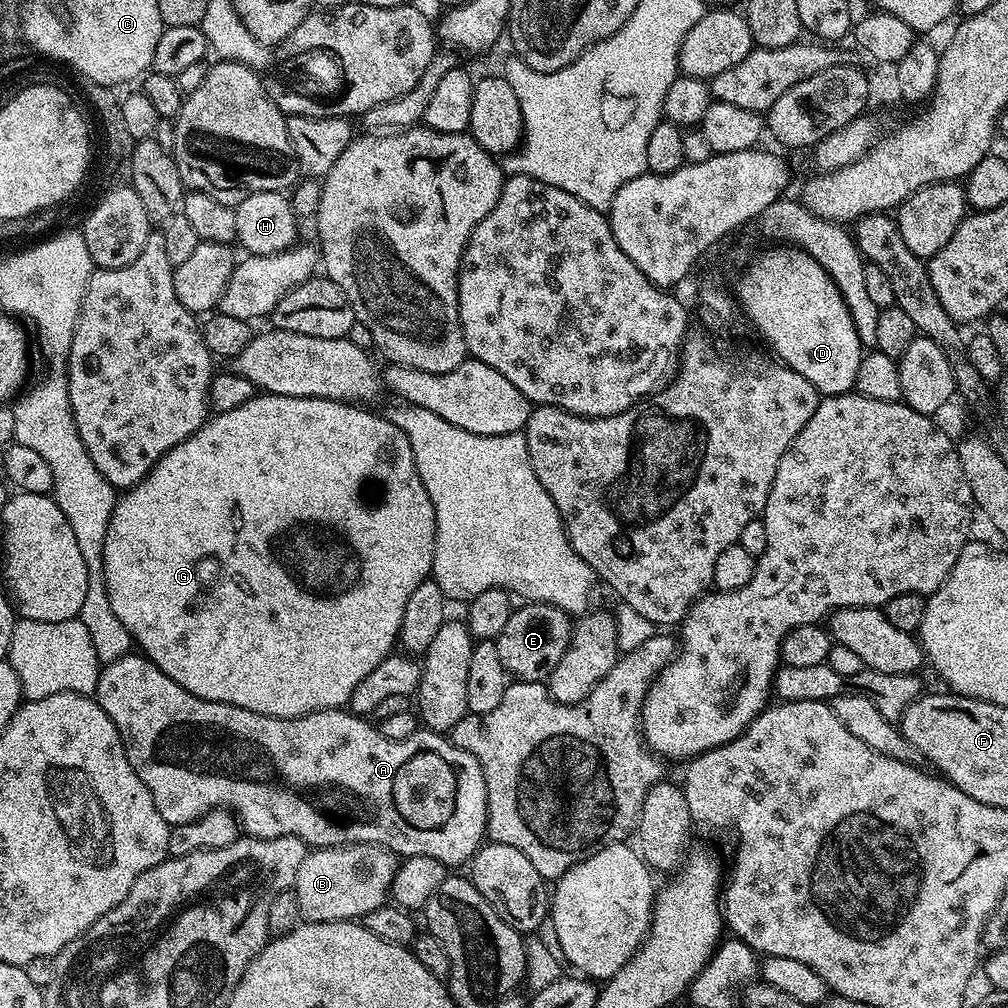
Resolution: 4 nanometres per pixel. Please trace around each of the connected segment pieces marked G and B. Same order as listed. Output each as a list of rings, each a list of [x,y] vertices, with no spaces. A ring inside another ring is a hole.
[[[257,394],[257,395],[256,395],[256,396],[255,396],[255,397],[254,397],[254,398],[250,398],[250,402],[242,402],[242,406],[238,406],[238,407],[236,407],[236,408],[235,408],[235,410],[226,410],[226,411],[225,411],[225,412],[217,412],[217,413],[215,413],[215,414],[212,414],[212,415],[209,415],[209,417],[208,417],[208,419],[207,419],[207,420],[205,420],[205,422],[204,422],[204,425],[203,425],[203,426],[201,426],[201,428],[199,428],[199,430],[198,430],[198,431],[197,431],[197,432],[196,432],[196,433],[195,433],[195,434],[193,434],[193,436],[191,436],[191,437],[190,437],[190,438],[186,438],[186,442],[182,442],[182,443],[181,443],[181,444],[179,444],[179,445],[178,445],[178,446],[174,446],[174,450],[170,450],[170,451],[169,451],[169,452],[167,452],[167,453],[166,453],[166,455],[165,455],[165,456],[163,456],[163,458],[161,458],[161,459],[160,459],[160,460],[159,460],[159,461],[158,461],[158,462],[157,462],[157,463],[156,463],[156,465],[154,465],[154,467],[152,467],[152,469],[151,469],[151,470],[150,470],[150,474],[146,474],[146,478],[142,478],[142,479],[141,479],[141,480],[139,480],[139,481],[138,481],[138,482],[137,482],[137,484],[135,484],[135,486],[133,486],[133,487],[132,487],[132,488],[129,488],[129,489],[127,489],[127,491],[125,491],[125,492],[124,492],[124,493],[123,493],[123,495],[121,495],[121,496],[120,496],[120,497],[119,497],[119,499],[117,499],[117,501],[116,501],[116,505],[115,505],[115,506],[114,506],[114,510],[113,510],[113,511],[112,511],[112,517],[111,517],[111,518],[110,518],[110,526],[109,526],[109,527],[108,527],[108,529],[107,529],[107,530],[106,530],[106,546],[105,546],[105,547],[104,547],[104,581],[105,581],[105,582],[106,582],[106,594],[107,594],[107,595],[108,595],[108,597],[109,597],[109,598],[110,598],[110,607],[112,607],[112,609],[114,609],[114,615],[116,615],[116,617],[118,617],[118,622],[122,622],[122,626],[126,626],[126,630],[127,630],[127,631],[128,631],[128,633],[130,633],[130,634],[131,634],[131,635],[132,635],[132,638],[133,638],[133,641],[134,641],[134,644],[135,644],[135,647],[136,647],[136,648],[137,648],[137,649],[139,649],[139,651],[140,651],[140,652],[141,652],[141,653],[143,653],[143,655],[145,655],[145,656],[147,656],[147,658],[148,658],[148,660],[149,660],[149,661],[150,661],[150,662],[154,662],[154,666],[158,666],[158,670],[162,670],[162,674],[166,674],[166,675],[167,675],[167,676],[169,676],[169,677],[170,677],[170,678],[174,678],[174,682],[178,682],[178,686],[182,686],[182,687],[183,687],[183,688],[185,688],[185,689],[186,689],[186,690],[190,690],[190,694],[194,694],[194,695],[195,695],[195,696],[197,696],[197,697],[198,697],[198,698],[202,698],[202,699],[203,699],[203,700],[209,700],[209,701],[210,701],[210,702],[226,702],[226,703],[227,703],[227,704],[229,704],[229,705],[230,705],[230,706],[242,706],[242,710],[254,710],[254,711],[255,711],[255,712],[257,712],[257,713],[258,713],[258,714],[266,714],[266,715],[267,715],[267,716],[277,716],[277,717],[278,717],[278,718],[294,718],[294,717],[295,717],[295,716],[305,716],[305,715],[306,715],[306,714],[310,714],[310,713],[311,713],[311,712],[317,712],[317,711],[318,711],[318,710],[326,710],[326,709],[327,709],[327,708],[344,708],[344,707],[345,707],[345,705],[347,705],[347,704],[348,704],[348,703],[349,703],[349,701],[351,701],[351,698],[352,698],[352,695],[353,695],[353,694],[354,694],[354,686],[358,686],[358,682],[362,682],[362,678],[366,678],[366,674],[370,674],[370,670],[374,670],[374,666],[378,666],[378,665],[379,665],[379,664],[381,664],[381,663],[382,663],[382,661],[383,661],[383,660],[385,660],[385,659],[386,659],[386,658],[387,658],[387,657],[388,657],[388,656],[390,656],[390,655],[393,655],[393,652],[394,652],[394,649],[395,649],[395,648],[396,648],[396,647],[397,647],[397,644],[398,644],[398,641],[399,641],[399,639],[400,639],[400,627],[401,627],[401,626],[402,626],[402,618],[403,618],[403,617],[404,617],[404,615],[405,615],[405,614],[406,614],[406,602],[410,602],[410,594],[414,594],[414,590],[418,590],[418,586],[419,586],[419,585],[420,585],[420,583],[421,583],[421,582],[423,582],[423,580],[426,580],[426,579],[429,579],[429,577],[431,577],[431,575],[432,575],[432,559],[433,559],[433,558],[434,558],[434,542],[435,542],[435,541],[436,541],[436,519],[435,519],[435,518],[434,518],[434,506],[433,506],[433,505],[432,505],[432,503],[431,503],[431,502],[430,502],[430,494],[426,494],[426,486],[422,486],[422,478],[418,478],[418,470],[417,470],[417,469],[416,469],[416,467],[415,467],[415,466],[414,466],[414,454],[413,454],[413,453],[412,453],[412,451],[411,451],[411,450],[410,450],[410,442],[409,442],[409,441],[408,441],[408,439],[407,439],[407,438],[406,438],[406,434],[405,434],[405,433],[404,433],[404,431],[403,431],[403,430],[401,430],[401,429],[400,429],[400,428],[399,428],[399,427],[398,427],[398,426],[394,426],[394,422],[390,422],[390,421],[389,421],[389,420],[388,420],[388,417],[387,417],[387,415],[384,415],[384,414],[381,414],[381,413],[380,413],[380,416],[379,416],[379,414],[378,414],[378,413],[376,413],[376,412],[372,412],[372,411],[376,411],[376,410],[369,410],[369,409],[368,409],[368,408],[367,408],[367,407],[364,407],[364,406],[357,406],[357,405],[354,405],[354,404],[346,404],[346,403],[344,403],[344,401],[343,401],[343,400],[323,400],[323,399],[322,399],[322,398],[294,398],[294,397],[293,397],[293,396],[269,396],[269,395],[267,395],[267,394]]]
[[[343,844],[337,848],[312,848],[306,858],[302,858],[302,866],[298,866],[294,885],[301,921],[309,924],[339,920],[359,921],[370,914],[370,910],[378,910],[389,903],[397,867],[396,853],[388,851],[383,844]]]

